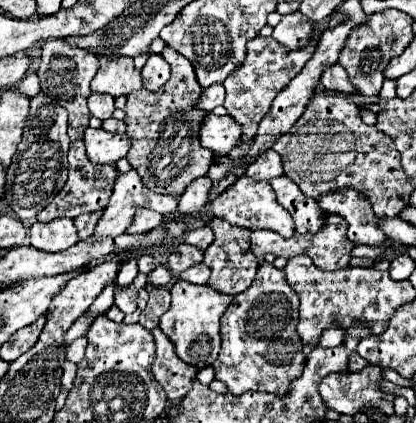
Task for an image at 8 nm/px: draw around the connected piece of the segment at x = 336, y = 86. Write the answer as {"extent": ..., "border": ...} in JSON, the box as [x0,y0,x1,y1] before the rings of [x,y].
{"extent":[322,65,358,93],"border":[[[332,65],[332,67],[328,67],[326,71],[324,71],[324,75],[322,75],[322,85],[324,85],[324,89],[326,91],[334,91],[334,93],[358,93],[356,91],[356,87],[350,83],[350,79],[348,79],[348,75],[346,75],[346,71],[344,71],[344,67],[342,65]]]}

